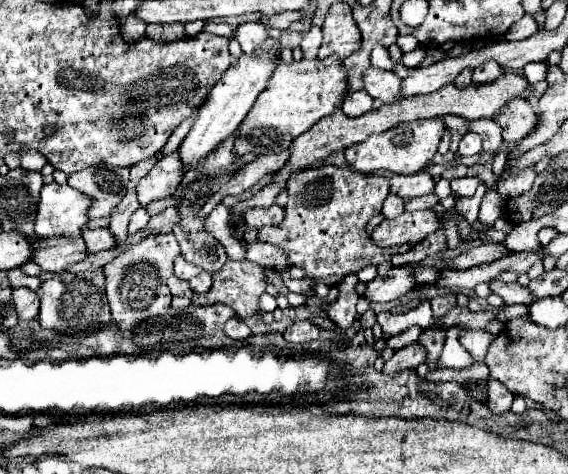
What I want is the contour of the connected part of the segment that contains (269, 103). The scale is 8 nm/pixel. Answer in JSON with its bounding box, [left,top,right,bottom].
[233,56,347,156]

